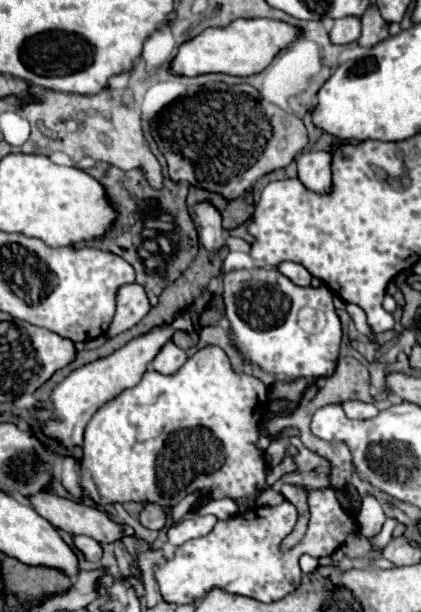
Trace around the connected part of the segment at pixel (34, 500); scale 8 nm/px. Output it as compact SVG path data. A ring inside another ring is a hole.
M37 492L35 496L29 496L29 502L51 526L69 534L85 534L97 542L117 542L121 536L133 534L129 526L111 522L95 506L65 500L49 492Z

